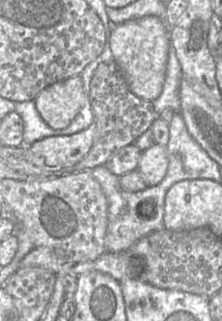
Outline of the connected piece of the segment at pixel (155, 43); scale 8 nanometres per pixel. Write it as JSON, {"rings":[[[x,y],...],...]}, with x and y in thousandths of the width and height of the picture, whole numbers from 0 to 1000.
{"rings":[[[644,50],[532,75],[495,112],[509,184],[550,221],[590,283],[622,302],[694,315],[743,252],[766,103],[703,50]]]}

